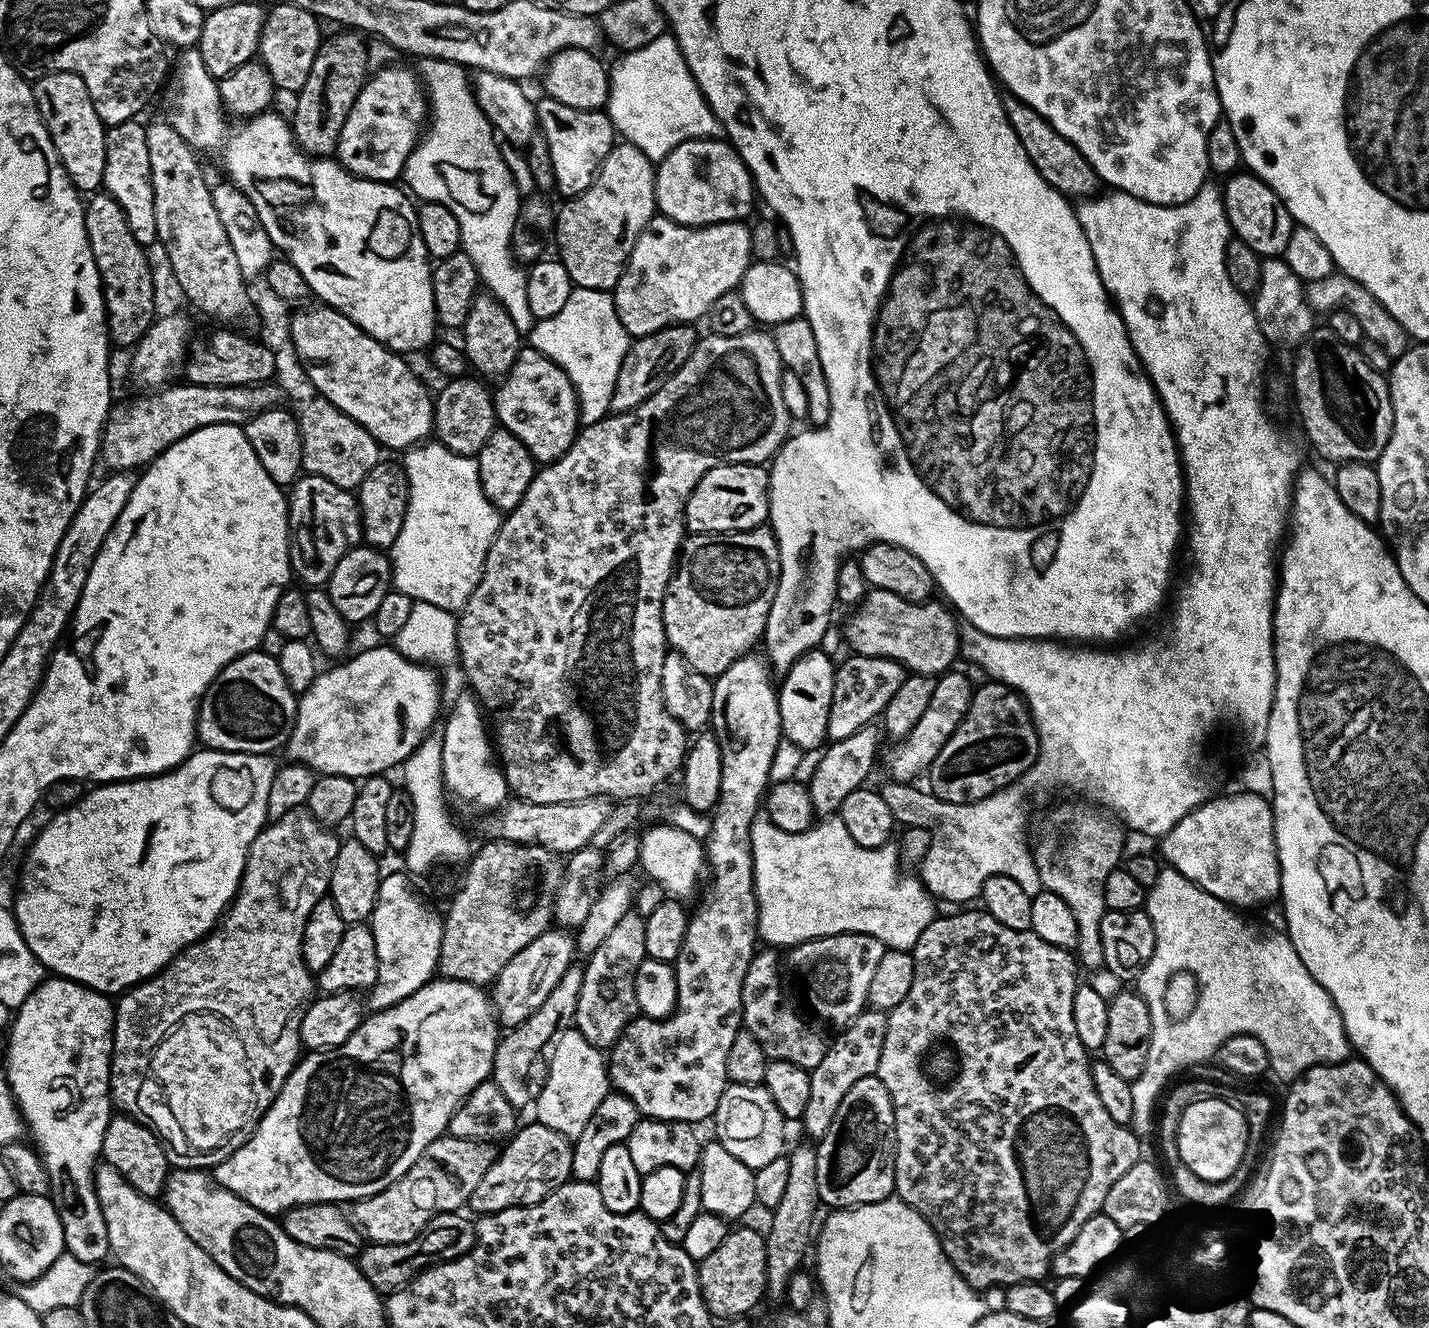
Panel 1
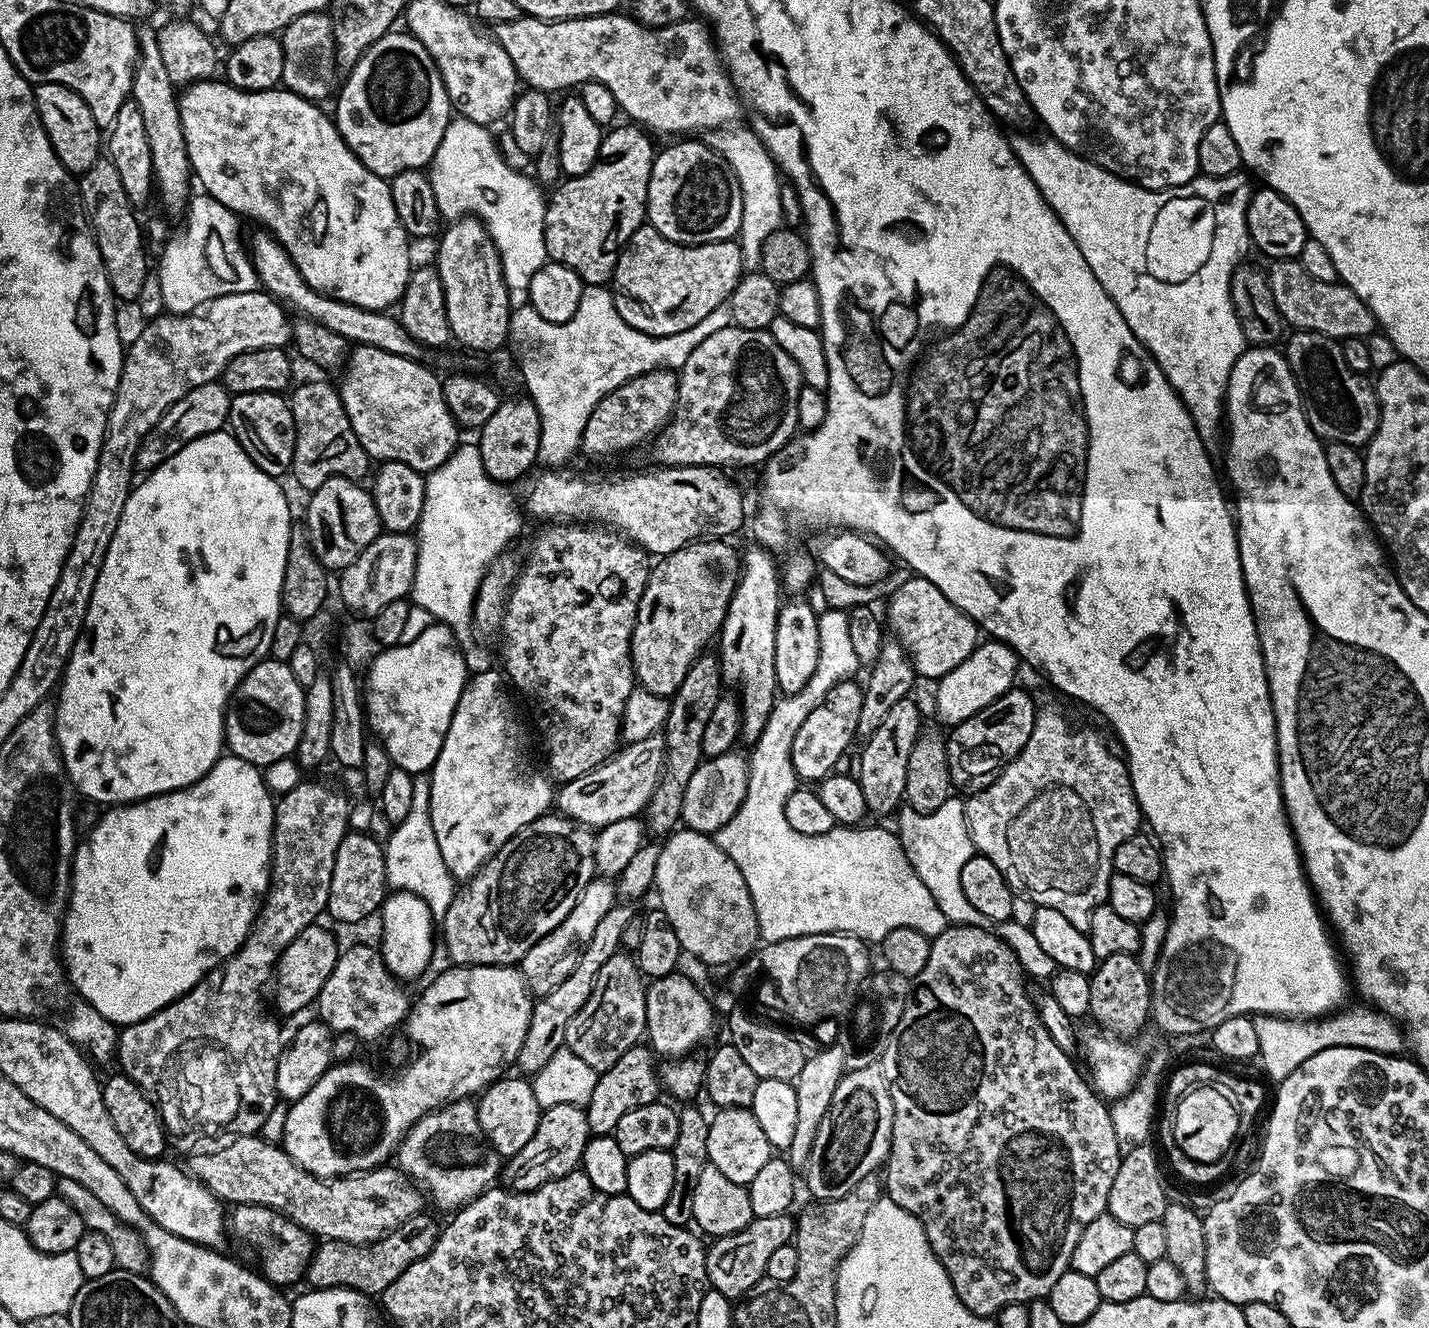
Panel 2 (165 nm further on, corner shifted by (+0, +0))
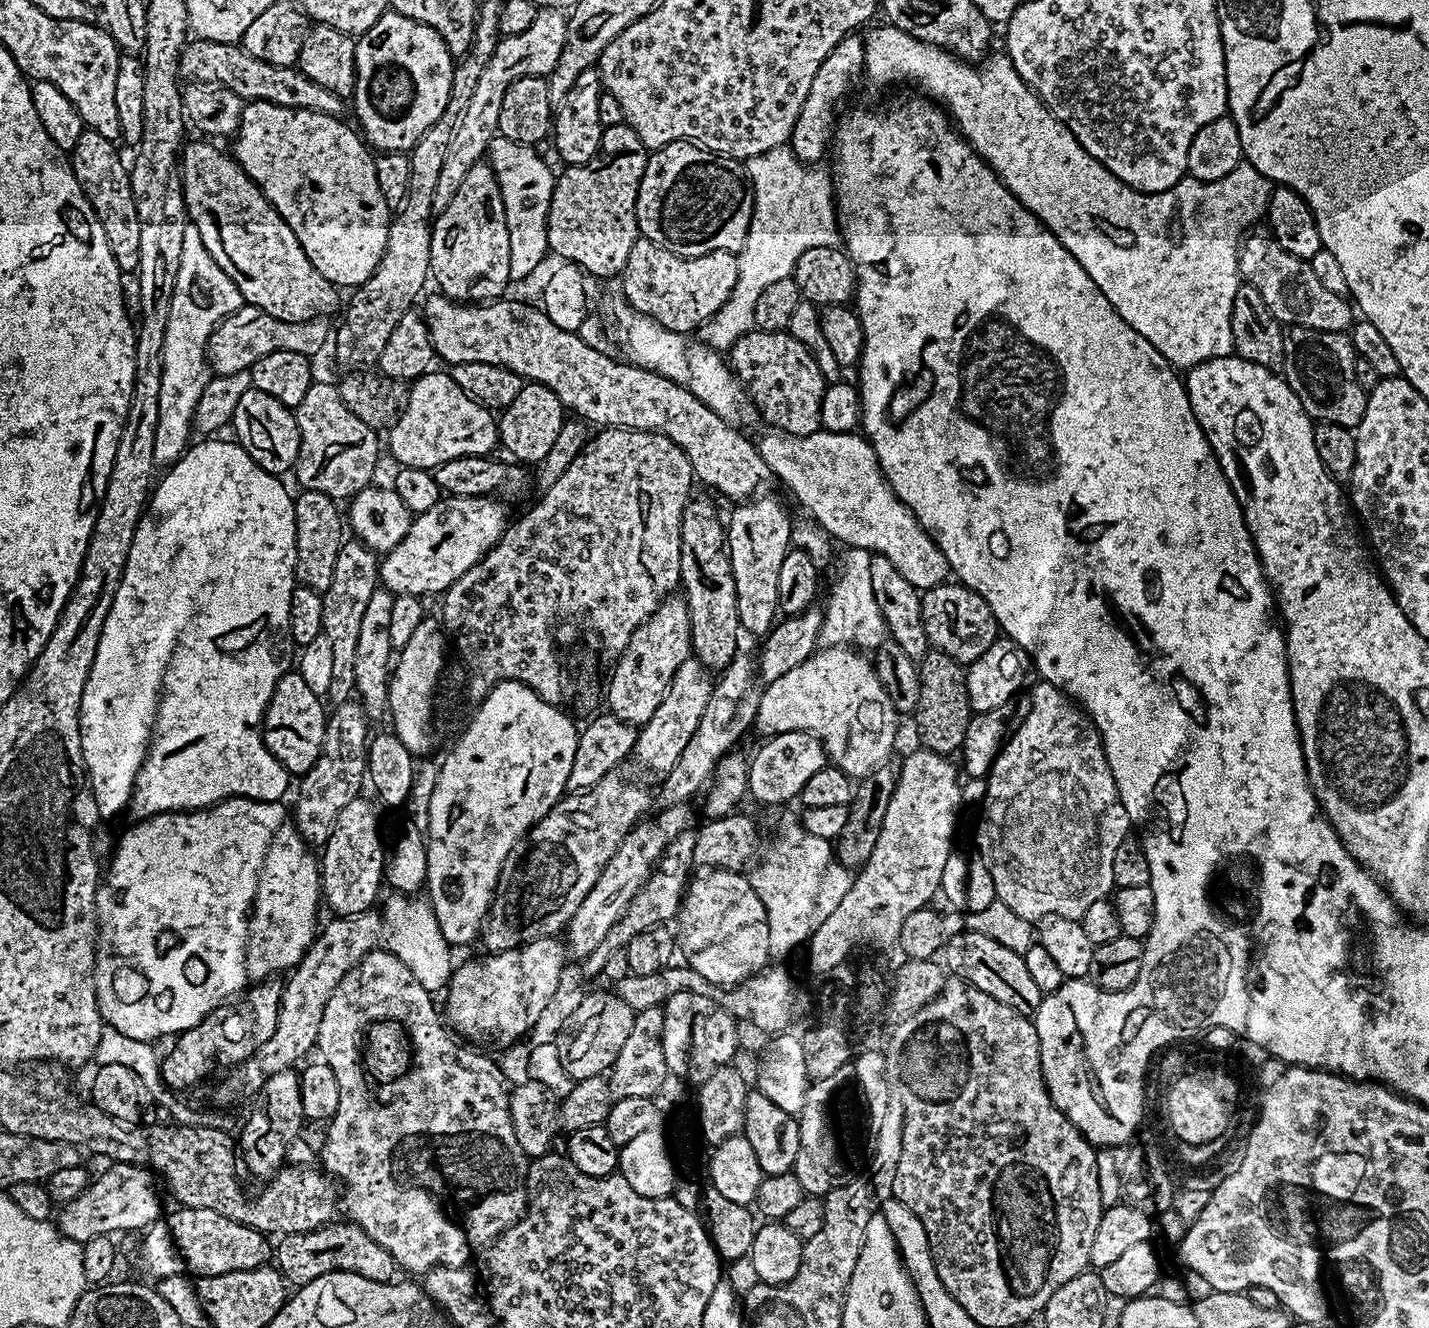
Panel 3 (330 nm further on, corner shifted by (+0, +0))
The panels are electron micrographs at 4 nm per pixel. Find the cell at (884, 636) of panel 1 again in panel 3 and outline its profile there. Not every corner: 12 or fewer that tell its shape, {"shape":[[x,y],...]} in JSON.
{"shape":[[959,582],[921,595],[926,638],[972,664],[998,638],[988,603]]}

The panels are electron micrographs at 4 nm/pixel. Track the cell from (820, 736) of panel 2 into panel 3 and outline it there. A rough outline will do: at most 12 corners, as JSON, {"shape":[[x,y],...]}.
{"shape":[[779,732],[748,760],[747,795],[795,801],[829,758],[811,732]]}

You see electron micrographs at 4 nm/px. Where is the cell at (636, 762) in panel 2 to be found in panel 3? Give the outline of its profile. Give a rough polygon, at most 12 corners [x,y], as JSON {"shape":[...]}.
{"shape":[[684,660],[636,734],[634,756],[667,774],[698,730],[713,673]]}

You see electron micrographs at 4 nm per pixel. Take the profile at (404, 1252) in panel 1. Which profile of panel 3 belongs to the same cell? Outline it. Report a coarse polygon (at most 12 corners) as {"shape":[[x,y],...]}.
{"shape":[[351,1222],[274,1244],[289,1285],[331,1272],[391,1281],[390,1253]]}

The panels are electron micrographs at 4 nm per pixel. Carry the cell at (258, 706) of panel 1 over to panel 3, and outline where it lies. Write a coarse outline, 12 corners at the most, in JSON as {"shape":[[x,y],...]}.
{"shape":[[299,670],[274,686],[264,744],[292,774],[322,750],[326,708]]}

